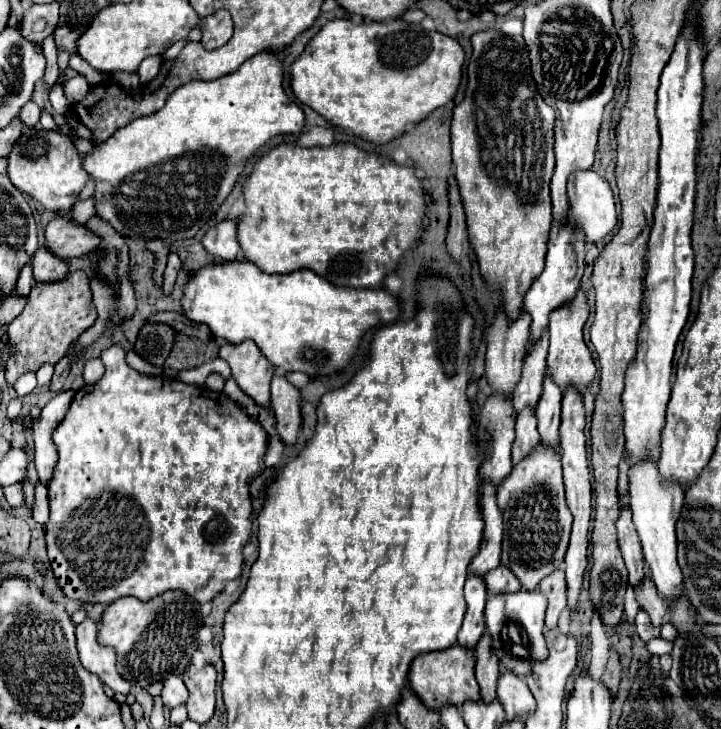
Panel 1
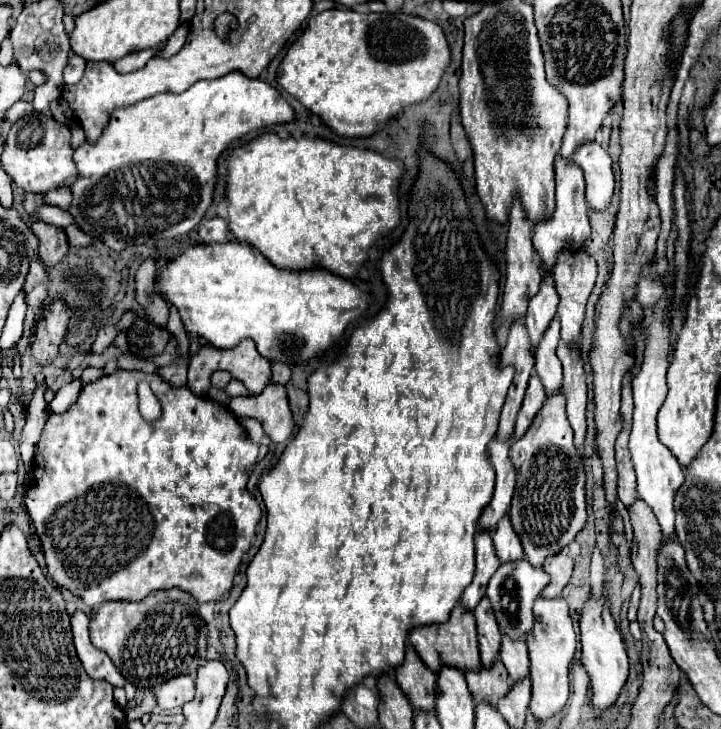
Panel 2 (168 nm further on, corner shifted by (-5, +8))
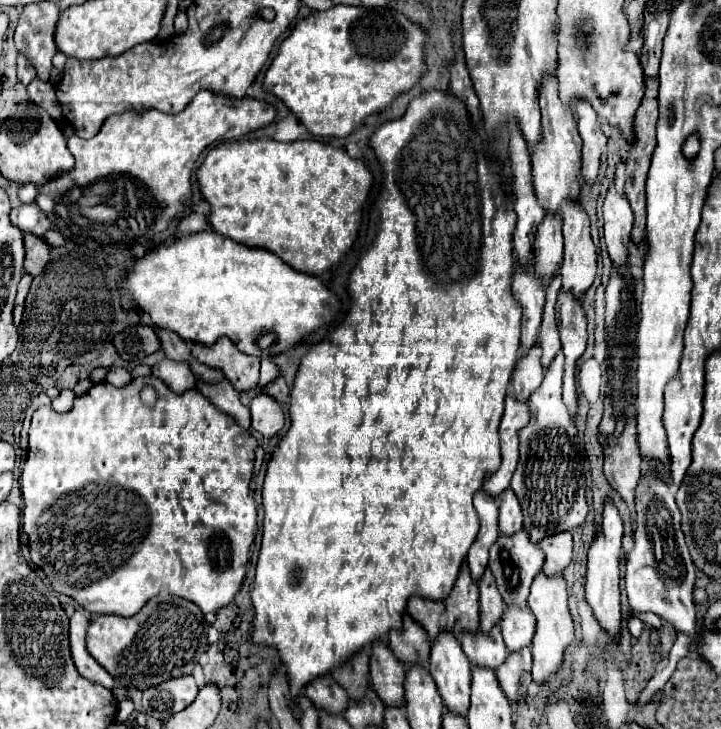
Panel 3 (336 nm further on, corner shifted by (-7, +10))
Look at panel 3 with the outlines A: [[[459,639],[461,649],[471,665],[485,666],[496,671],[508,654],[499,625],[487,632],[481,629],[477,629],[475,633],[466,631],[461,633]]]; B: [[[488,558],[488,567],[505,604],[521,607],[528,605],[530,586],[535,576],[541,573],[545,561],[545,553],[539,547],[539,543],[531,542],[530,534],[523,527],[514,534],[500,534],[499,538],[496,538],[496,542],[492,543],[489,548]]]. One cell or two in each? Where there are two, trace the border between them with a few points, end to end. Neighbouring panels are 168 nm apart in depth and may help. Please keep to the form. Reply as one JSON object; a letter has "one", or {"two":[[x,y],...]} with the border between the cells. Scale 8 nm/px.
{"A":"one","B":"one"}

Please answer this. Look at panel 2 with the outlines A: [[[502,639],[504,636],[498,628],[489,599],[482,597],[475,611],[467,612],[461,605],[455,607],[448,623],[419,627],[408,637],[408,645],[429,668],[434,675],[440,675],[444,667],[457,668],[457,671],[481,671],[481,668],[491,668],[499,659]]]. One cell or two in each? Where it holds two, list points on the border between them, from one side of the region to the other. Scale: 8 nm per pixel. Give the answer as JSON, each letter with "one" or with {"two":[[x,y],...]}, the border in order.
{"A":{"two":[[472,612],[477,632],[479,659],[482,666]]}}

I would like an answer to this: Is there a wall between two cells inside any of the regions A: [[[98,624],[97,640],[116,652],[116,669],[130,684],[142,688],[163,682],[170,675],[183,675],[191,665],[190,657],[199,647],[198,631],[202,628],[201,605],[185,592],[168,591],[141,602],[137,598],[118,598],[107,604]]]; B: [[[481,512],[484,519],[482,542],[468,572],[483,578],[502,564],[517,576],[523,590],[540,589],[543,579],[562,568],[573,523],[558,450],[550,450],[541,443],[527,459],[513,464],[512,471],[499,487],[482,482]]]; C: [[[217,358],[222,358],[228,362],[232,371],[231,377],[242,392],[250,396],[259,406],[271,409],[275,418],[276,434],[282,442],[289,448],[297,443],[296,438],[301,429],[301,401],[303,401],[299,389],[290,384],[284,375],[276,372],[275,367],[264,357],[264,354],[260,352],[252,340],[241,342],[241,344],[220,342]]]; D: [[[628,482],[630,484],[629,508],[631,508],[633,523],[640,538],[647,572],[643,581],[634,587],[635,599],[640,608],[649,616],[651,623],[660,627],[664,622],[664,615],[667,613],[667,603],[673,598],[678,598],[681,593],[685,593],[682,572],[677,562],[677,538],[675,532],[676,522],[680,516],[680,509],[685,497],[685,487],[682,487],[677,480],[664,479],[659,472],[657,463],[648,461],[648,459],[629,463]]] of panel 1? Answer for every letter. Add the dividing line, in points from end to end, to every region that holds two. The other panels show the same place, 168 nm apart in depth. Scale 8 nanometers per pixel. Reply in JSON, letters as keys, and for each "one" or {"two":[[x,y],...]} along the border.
{"A":"one","B":{"two":[[497,487],[496,503],[502,517],[501,563]]},"C":{"two":[[277,373],[270,381],[270,407]]},"D":{"two":[[646,573],[654,582],[655,588],[667,602]]}}

